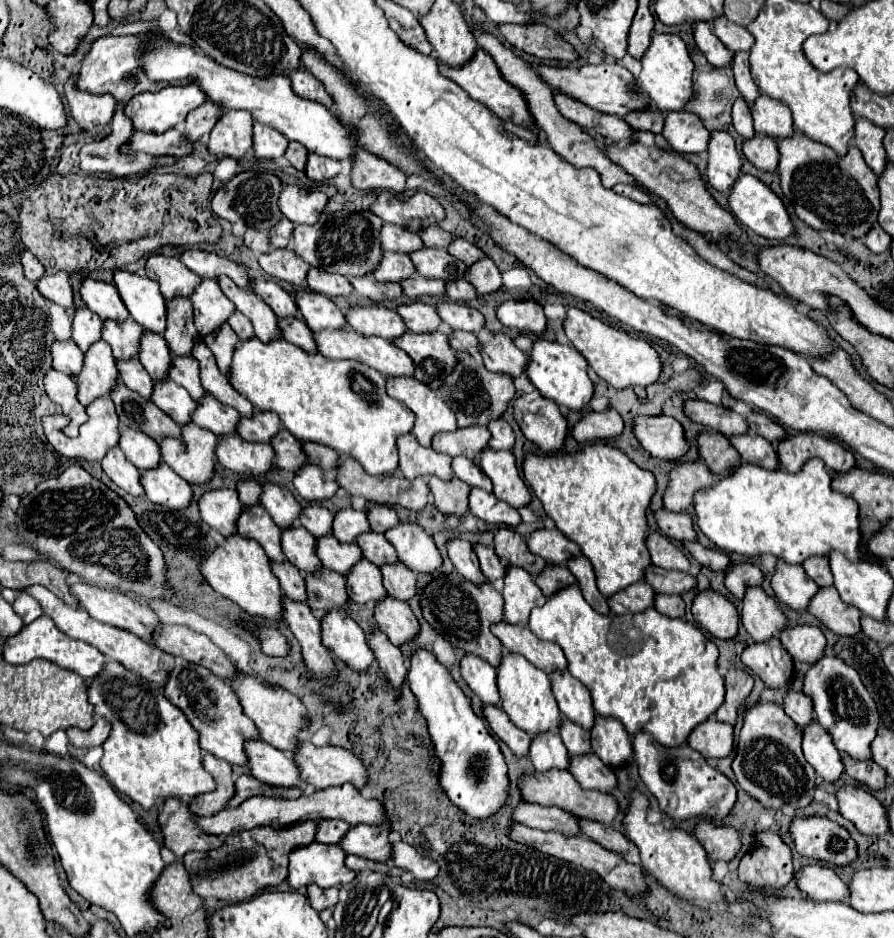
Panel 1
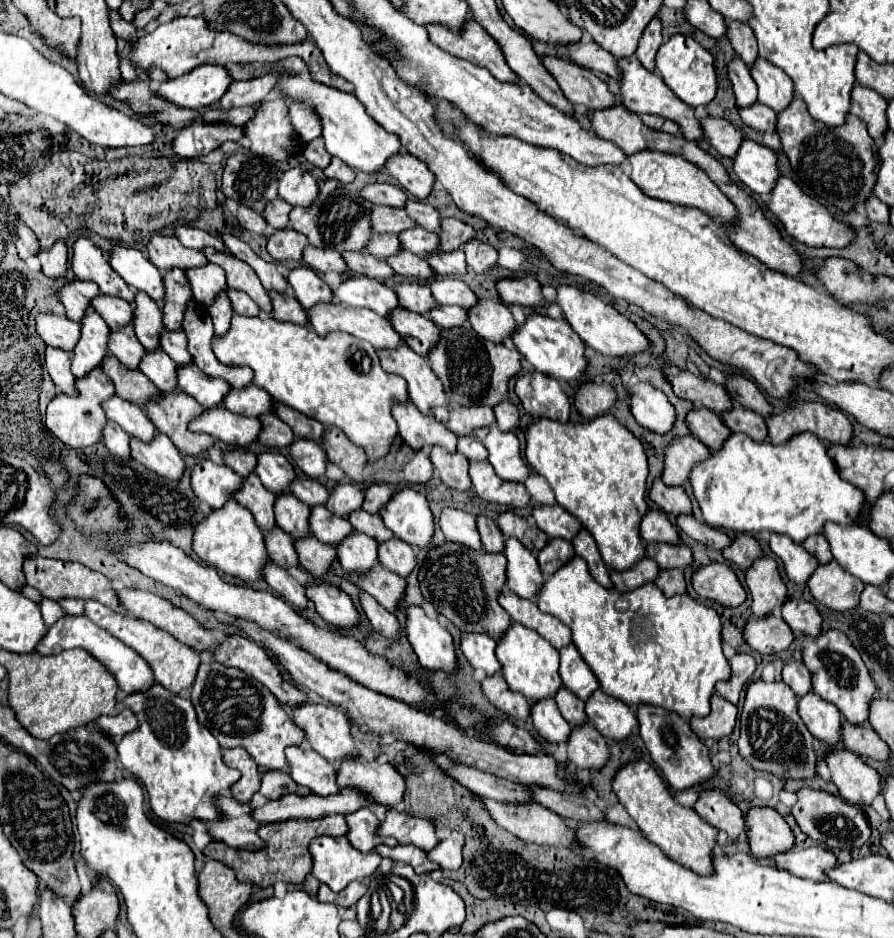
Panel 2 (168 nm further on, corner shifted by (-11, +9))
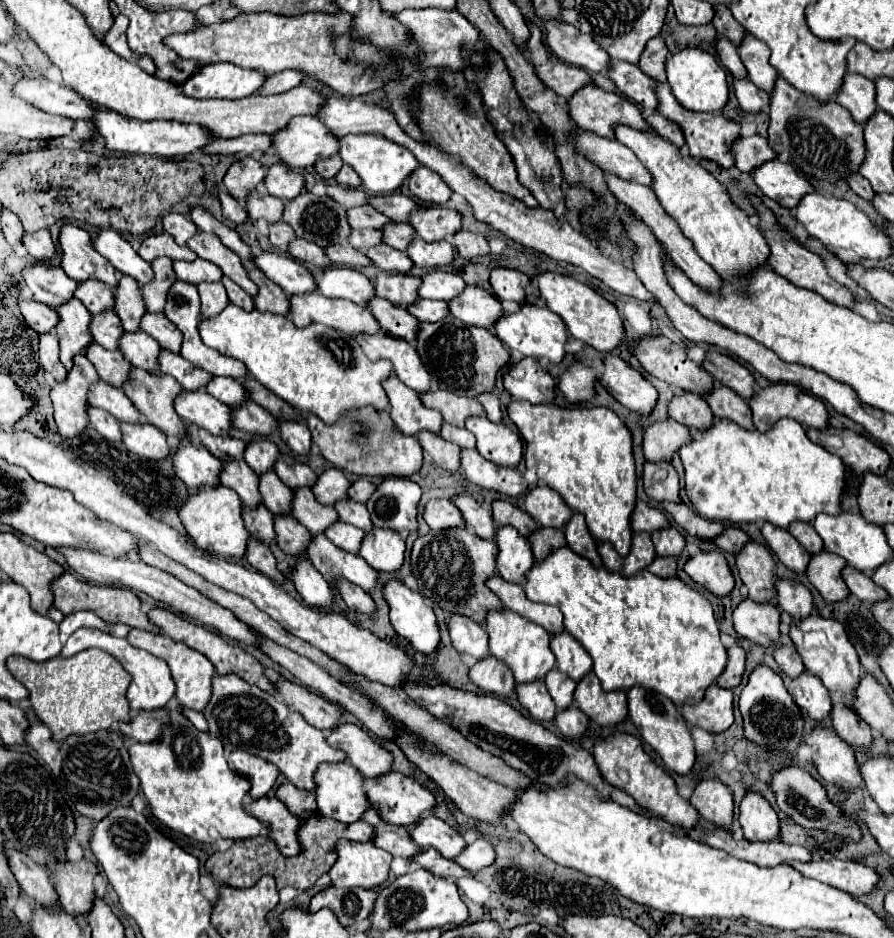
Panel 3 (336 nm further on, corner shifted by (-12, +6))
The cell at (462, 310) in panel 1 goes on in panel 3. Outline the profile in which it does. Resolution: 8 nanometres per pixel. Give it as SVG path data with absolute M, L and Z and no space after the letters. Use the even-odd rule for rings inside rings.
M431 270L431 272L421 276L419 296L421 298L429 298L429 300L449 302L463 288L465 288L465 282L463 282L463 278L459 274L445 272L445 270Z

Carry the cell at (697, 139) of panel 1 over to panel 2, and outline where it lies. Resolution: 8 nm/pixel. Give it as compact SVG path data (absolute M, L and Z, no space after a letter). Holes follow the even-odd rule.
M704 117L704 119L700 119L700 125L702 125L704 139L720 155L724 155L724 157L736 155L736 147L740 147L740 139L744 139L740 129L736 129L730 121L720 119L720 117Z

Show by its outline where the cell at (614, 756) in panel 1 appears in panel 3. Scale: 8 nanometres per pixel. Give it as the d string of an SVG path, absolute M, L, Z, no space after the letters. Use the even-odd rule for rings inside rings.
M589 672L577 682L573 704L599 726L617 724L627 716L627 694L621 690L601 690L601 684L597 682L597 676L593 672Z

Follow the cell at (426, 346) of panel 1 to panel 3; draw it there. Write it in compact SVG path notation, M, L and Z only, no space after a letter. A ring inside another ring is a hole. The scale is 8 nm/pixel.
M373 296L369 300L369 310L379 322L381 330L385 330L387 334L403 338L407 342L413 342L413 338L417 336L417 320L405 308L399 308L385 298Z

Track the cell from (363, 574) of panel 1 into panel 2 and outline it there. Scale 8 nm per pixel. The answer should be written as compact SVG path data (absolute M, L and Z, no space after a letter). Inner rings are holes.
M358 533L352 535L352 539L344 539L344 543L338 547L340 553L340 565L346 573L364 577L368 571L380 567L378 561L378 541Z

